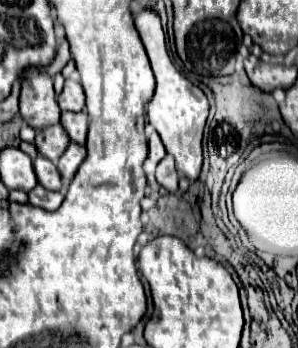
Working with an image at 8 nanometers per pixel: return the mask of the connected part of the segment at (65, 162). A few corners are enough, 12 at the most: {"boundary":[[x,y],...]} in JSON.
{"boundary":[[70,143],[58,161],[66,189],[86,157],[86,147]]}

